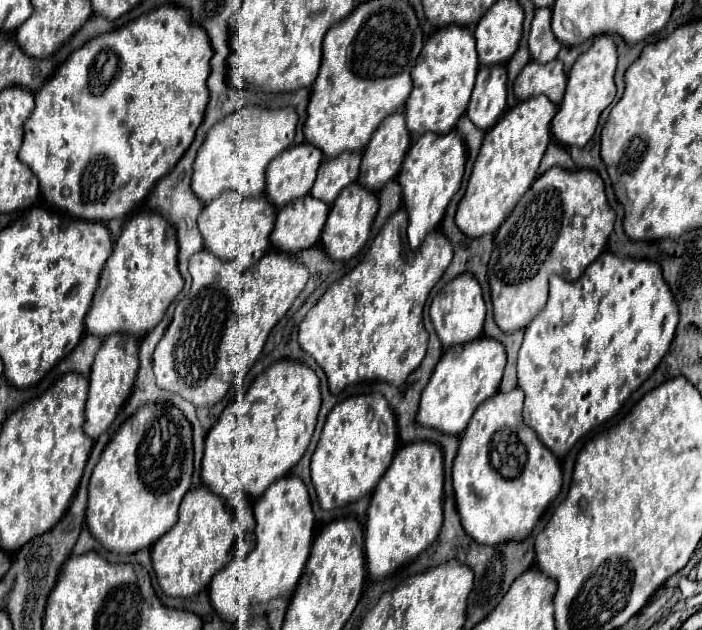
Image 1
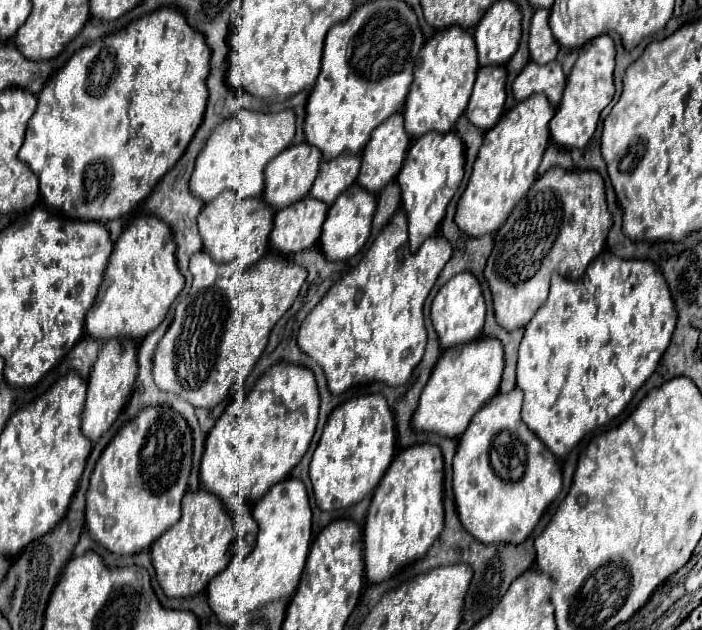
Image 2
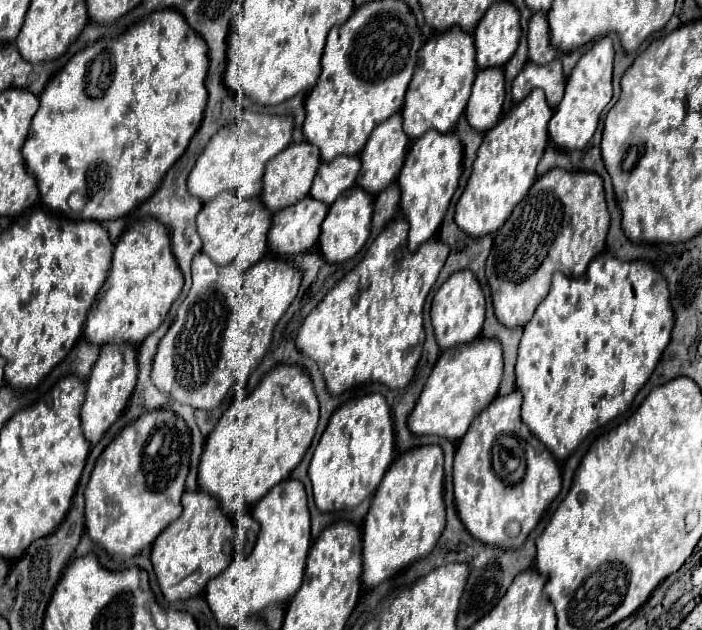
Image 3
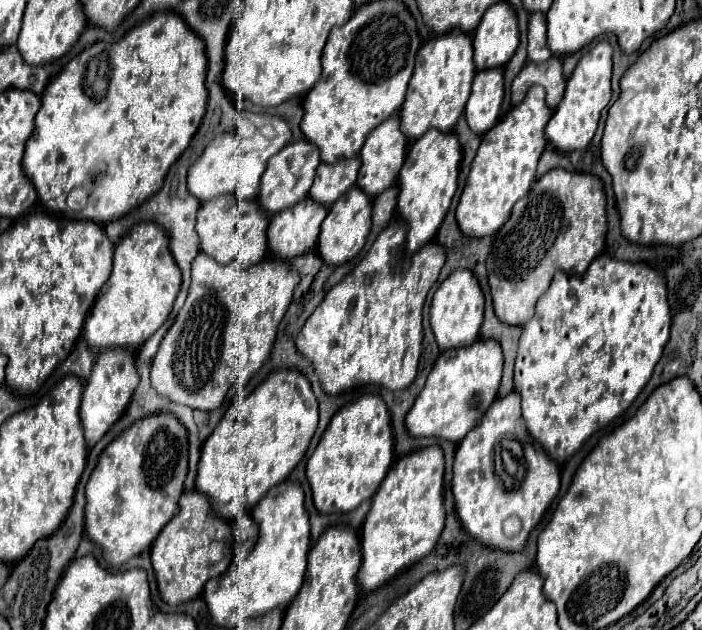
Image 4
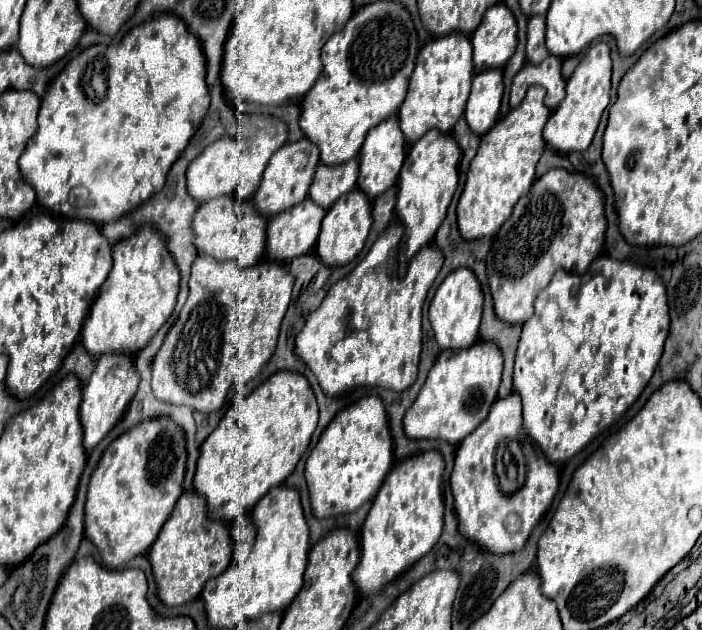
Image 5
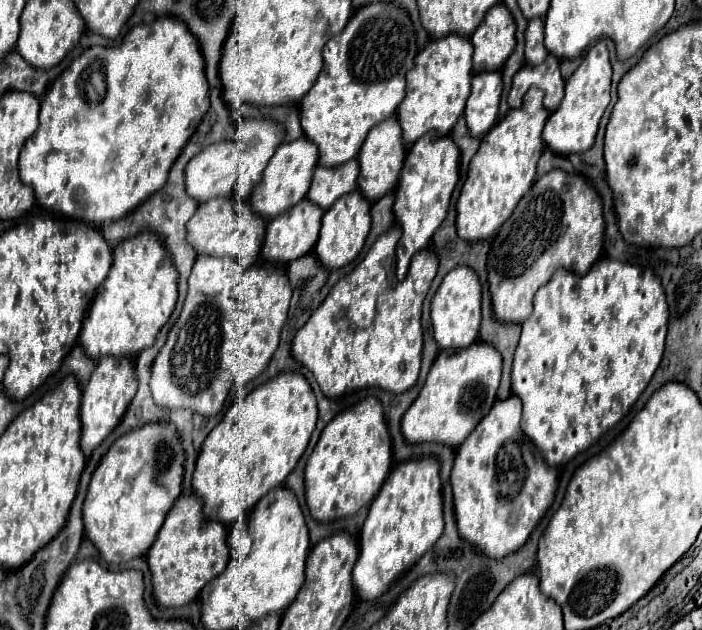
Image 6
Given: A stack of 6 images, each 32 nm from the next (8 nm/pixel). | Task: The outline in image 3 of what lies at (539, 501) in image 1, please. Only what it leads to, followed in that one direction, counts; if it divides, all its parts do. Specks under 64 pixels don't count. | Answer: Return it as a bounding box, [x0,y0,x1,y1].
[454,390,562,548]

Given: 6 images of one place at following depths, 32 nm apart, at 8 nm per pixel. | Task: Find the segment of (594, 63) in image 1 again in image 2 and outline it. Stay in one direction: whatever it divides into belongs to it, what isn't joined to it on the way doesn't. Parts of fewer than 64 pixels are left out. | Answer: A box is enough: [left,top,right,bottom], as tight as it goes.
[550,36,616,148]

